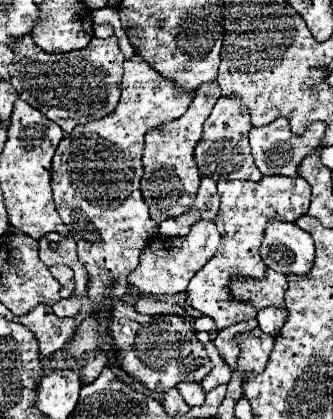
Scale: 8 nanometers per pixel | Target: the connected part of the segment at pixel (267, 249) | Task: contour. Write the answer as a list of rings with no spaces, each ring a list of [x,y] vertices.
[[[267,223],[265,241],[259,249],[263,263],[283,275],[307,275],[313,267],[315,245],[307,231],[295,223]]]

